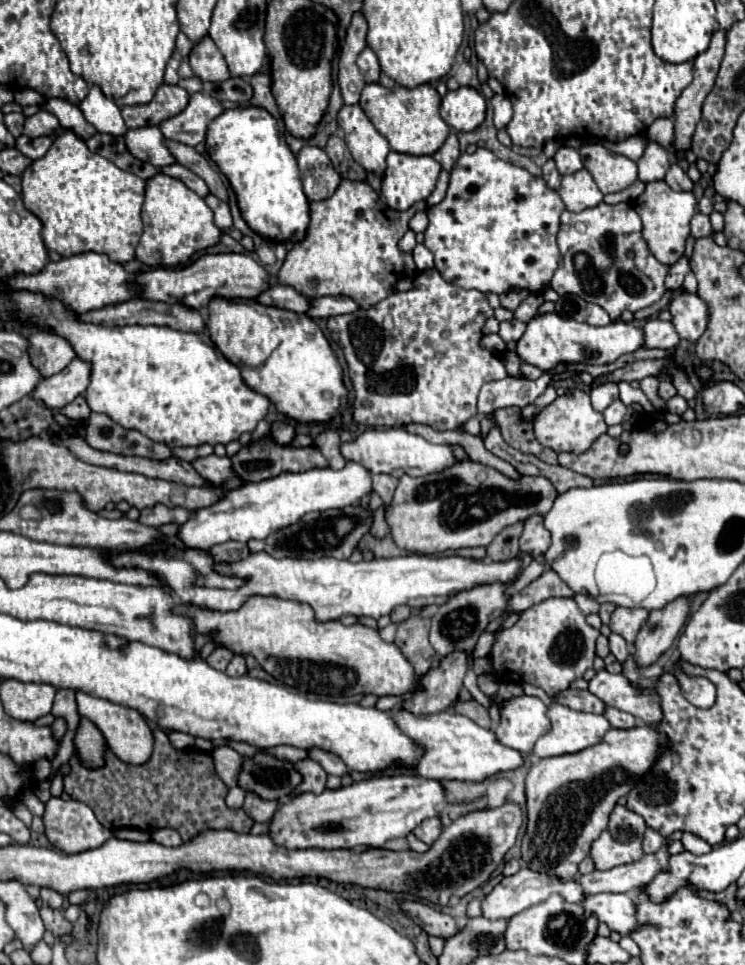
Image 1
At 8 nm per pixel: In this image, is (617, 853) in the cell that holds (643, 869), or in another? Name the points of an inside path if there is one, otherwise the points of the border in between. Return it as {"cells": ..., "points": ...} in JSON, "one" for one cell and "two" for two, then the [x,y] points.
{"cells":"two","points":[[595,869],[601,871],[611,870],[622,864],[637,862],[645,854]]}

